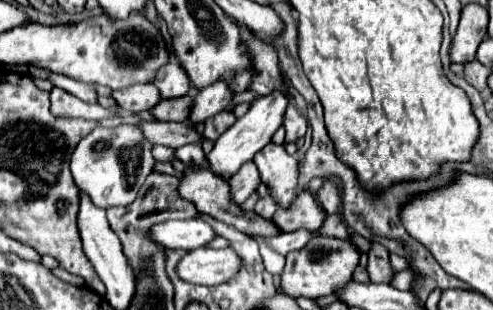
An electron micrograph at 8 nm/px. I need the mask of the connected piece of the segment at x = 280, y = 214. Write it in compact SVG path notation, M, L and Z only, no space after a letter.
M299 191L299 197L291 205L291 209L277 209L271 217L275 225L279 225L279 231L291 233L301 227L309 231L317 231L325 221L325 211L317 205L313 195L309 191Z

